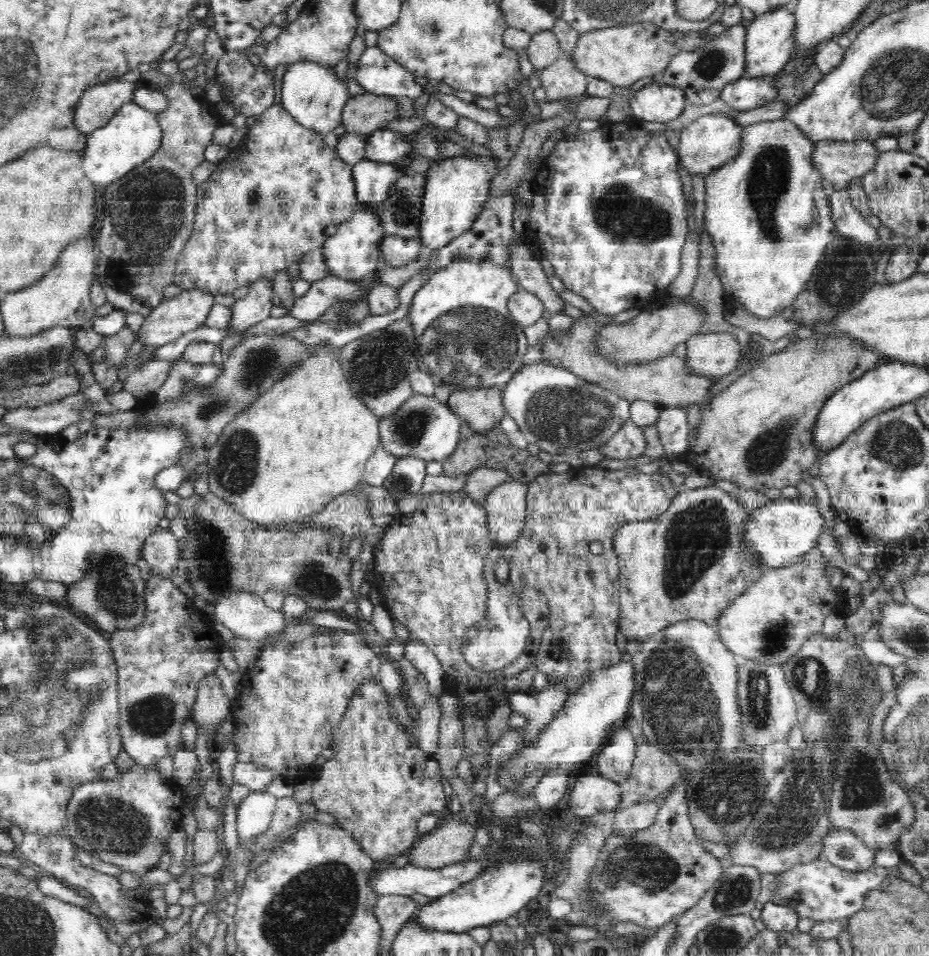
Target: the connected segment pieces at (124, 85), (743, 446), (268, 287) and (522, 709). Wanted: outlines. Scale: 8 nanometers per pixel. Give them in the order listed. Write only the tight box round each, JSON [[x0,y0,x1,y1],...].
[[76,78,145,135],[682,334,888,508],[218,278,275,360],[500,686,569,749]]

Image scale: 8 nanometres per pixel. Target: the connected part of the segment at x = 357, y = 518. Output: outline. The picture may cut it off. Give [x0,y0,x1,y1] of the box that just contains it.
[301,483,374,539]

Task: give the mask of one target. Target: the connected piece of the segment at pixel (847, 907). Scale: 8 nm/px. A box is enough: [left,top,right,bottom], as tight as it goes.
[772,858,887,922]

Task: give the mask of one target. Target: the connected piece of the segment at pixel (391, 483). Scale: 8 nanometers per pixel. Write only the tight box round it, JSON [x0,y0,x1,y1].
[383,456,427,499]

